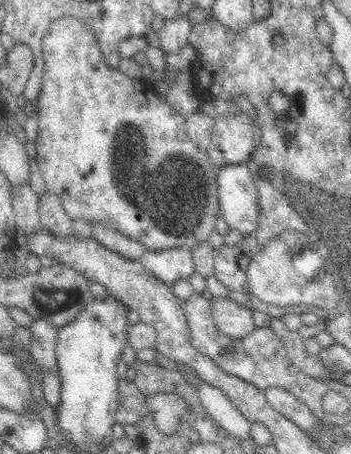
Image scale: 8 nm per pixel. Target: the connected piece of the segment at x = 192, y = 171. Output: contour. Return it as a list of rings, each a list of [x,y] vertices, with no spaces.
[[[71,16],[55,20],[45,32],[42,39],[42,54],[44,59],[42,86],[34,104],[38,118],[37,136],[34,138],[36,156],[45,191],[57,194],[66,214],[74,219],[82,218],[90,222],[93,220],[107,220],[131,239],[145,246],[146,250],[185,246],[191,248],[200,241],[216,240],[215,218],[219,215],[217,186],[215,181],[216,167],[184,132],[184,116],[173,109],[167,101],[159,101],[155,95],[153,84],[144,83],[141,78],[131,78],[121,73],[116,67],[107,64],[101,46],[97,42],[95,32],[83,20]]]

